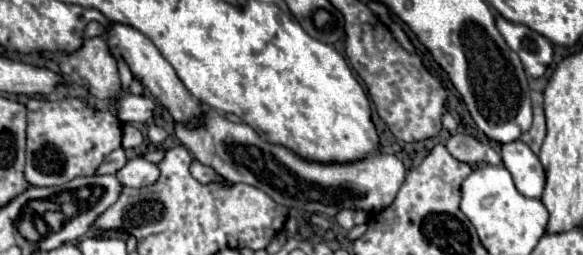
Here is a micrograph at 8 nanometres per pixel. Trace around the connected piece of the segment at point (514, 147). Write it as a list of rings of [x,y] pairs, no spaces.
[[[520,140],[502,144],[500,156],[504,168],[514,178],[516,190],[528,198],[540,198],[546,184],[546,176],[538,156]]]

